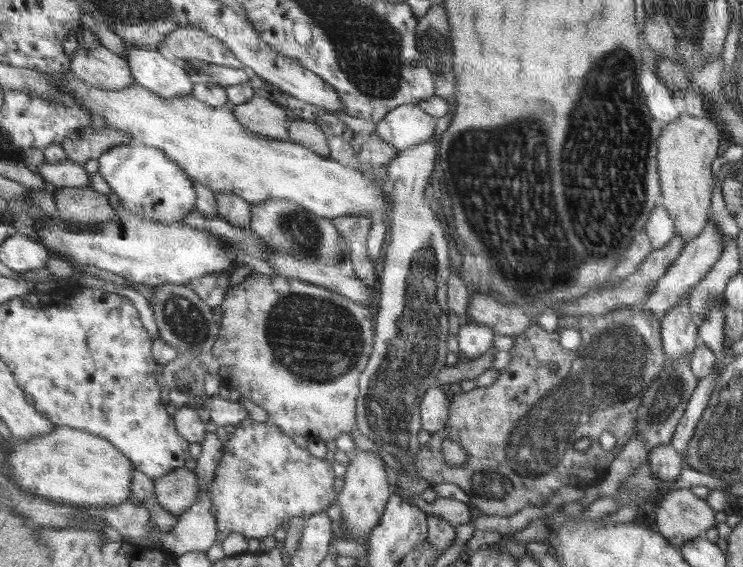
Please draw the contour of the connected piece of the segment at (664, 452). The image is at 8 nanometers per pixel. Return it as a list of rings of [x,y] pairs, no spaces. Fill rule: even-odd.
[[[668,443],[651,450],[649,464],[653,475],[662,483],[674,483],[682,470],[682,458],[672,444]]]

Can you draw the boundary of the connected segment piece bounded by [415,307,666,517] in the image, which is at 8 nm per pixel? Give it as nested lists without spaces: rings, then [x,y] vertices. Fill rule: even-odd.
[[[624,307],[613,310],[612,312],[594,316],[592,314],[584,314],[578,317],[568,315],[568,317],[560,318],[558,328],[553,332],[546,332],[540,326],[532,326],[528,332],[512,336],[514,338],[514,346],[510,350],[510,363],[506,368],[498,370],[499,376],[492,386],[486,388],[476,387],[470,392],[451,394],[450,414],[448,414],[448,422],[446,426],[437,433],[431,433],[429,442],[421,445],[421,452],[418,453],[416,459],[415,470],[423,480],[428,483],[452,483],[458,488],[464,490],[470,496],[470,504],[474,504],[474,508],[478,508],[482,515],[493,515],[498,517],[507,517],[517,513],[526,507],[542,507],[550,499],[552,499],[560,486],[571,485],[587,492],[595,489],[597,483],[605,480],[609,473],[611,463],[620,455],[620,451],[624,445],[634,437],[636,432],[638,408],[642,405],[642,396],[647,392],[649,386],[653,385],[654,380],[661,376],[662,369],[665,365],[664,340],[661,339],[661,324],[656,315],[650,314],[648,310],[639,307]],[[564,328],[576,328],[580,330],[583,344],[576,350],[564,350],[558,344],[560,330]],[[548,363],[556,363],[558,369],[551,371],[548,369]],[[602,432],[610,432],[616,438],[616,444],[612,450],[604,450],[600,446],[598,438]],[[444,440],[454,440],[458,442],[464,450],[466,450],[466,459],[463,466],[451,466],[447,464],[444,454],[442,453],[442,442]]]

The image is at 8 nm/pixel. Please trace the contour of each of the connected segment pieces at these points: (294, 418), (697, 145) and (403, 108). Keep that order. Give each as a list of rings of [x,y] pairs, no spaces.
[[[250,273],[248,277],[239,284],[230,286],[224,300],[221,302],[222,320],[220,320],[219,334],[216,343],[211,349],[212,355],[220,365],[219,375],[222,377],[224,386],[238,391],[242,397],[247,398],[266,410],[267,422],[257,422],[246,417],[238,425],[230,429],[229,440],[223,443],[223,454],[216,468],[215,476],[209,486],[209,497],[211,504],[217,508],[215,522],[217,529],[224,532],[238,532],[248,540],[250,538],[264,539],[268,534],[274,534],[280,526],[280,522],[292,517],[312,517],[313,514],[325,512],[336,502],[336,492],[332,488],[334,484],[334,472],[330,464],[316,458],[306,452],[294,442],[295,436],[306,436],[311,440],[330,442],[336,439],[340,432],[350,432],[352,426],[357,424],[357,402],[360,394],[360,376],[364,372],[369,359],[373,355],[373,343],[376,341],[376,317],[373,309],[367,308],[329,287],[320,286],[318,283],[311,283],[296,277],[287,277],[280,274],[264,275],[262,273]]]
[[[680,110],[677,122],[667,124],[658,140],[658,170],[661,172],[663,202],[675,226],[675,234],[691,242],[709,221],[712,194],[712,162],[718,158],[720,130],[707,117],[696,118]]]
[[[418,103],[400,105],[392,109],[380,123],[374,133],[380,138],[396,147],[396,151],[405,151],[410,147],[430,139],[434,134],[437,119],[425,110],[422,110]]]

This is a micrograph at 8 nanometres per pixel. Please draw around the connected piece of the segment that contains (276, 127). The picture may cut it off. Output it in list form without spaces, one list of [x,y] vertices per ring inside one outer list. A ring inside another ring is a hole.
[[[259,91],[248,102],[235,105],[233,113],[237,122],[254,133],[272,138],[288,141],[288,116],[280,105],[276,106],[273,101]]]

